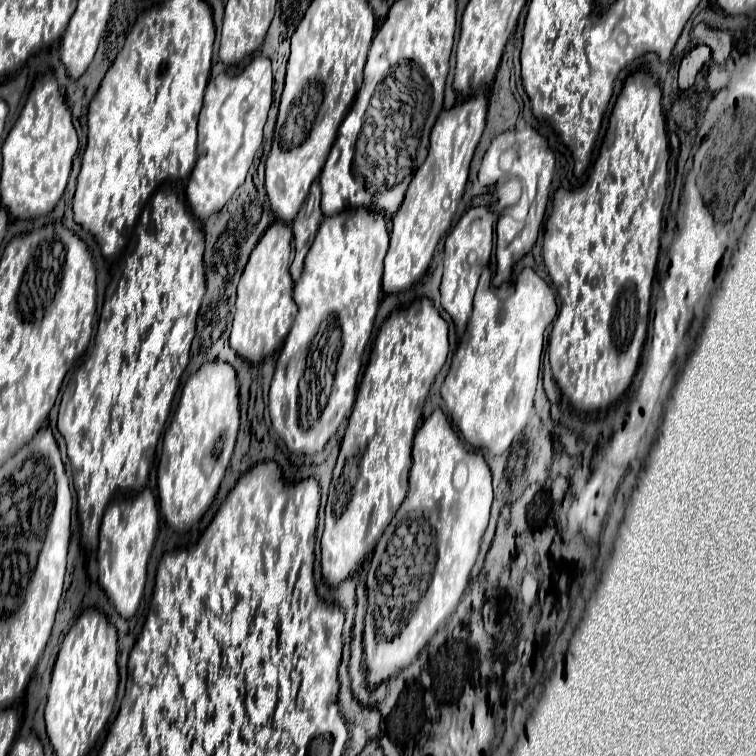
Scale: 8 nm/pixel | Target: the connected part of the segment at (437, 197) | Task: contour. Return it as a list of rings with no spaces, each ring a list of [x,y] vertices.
[[[474,94],[466,102],[454,106],[452,110],[442,112],[440,118],[436,120],[436,126],[432,128],[428,158],[418,168],[400,210],[392,218],[390,250],[384,260],[384,282],[382,282],[386,294],[404,292],[426,274],[434,250],[440,238],[450,228],[452,218],[456,214],[456,206],[464,194],[470,160],[486,126],[486,106],[488,106],[486,96]]]

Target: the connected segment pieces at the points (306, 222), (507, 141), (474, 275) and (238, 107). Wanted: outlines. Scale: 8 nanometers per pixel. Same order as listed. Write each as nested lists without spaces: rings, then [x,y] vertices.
[[[318,180],[312,184],[310,194],[306,202],[302,204],[298,216],[292,222],[294,228],[294,262],[292,262],[292,280],[298,282],[302,268],[304,268],[304,258],[314,242],[314,236],[318,232],[318,226],[322,222],[322,210],[320,210],[320,186]]]
[[[534,128],[502,132],[502,134],[498,134],[498,136],[492,140],[490,148],[486,150],[486,154],[484,154],[484,160],[482,160],[482,166],[480,166],[480,172],[478,172],[478,180],[480,180],[480,184],[482,184],[482,186],[494,186],[494,184],[496,184],[500,178],[507,178],[507,176],[510,176],[509,178],[522,178],[522,194],[519,201],[515,205],[506,208],[500,214],[497,221],[496,230],[498,230],[498,222],[500,222],[500,220],[504,220],[504,224],[508,224],[508,218],[512,218],[512,220],[516,220],[516,222],[524,222],[524,228],[520,230],[518,238],[514,238],[514,240],[512,240],[512,244],[510,244],[508,248],[504,248],[504,242],[500,242],[500,246],[498,246],[498,250],[496,250],[497,271],[492,280],[493,286],[500,286],[505,282],[513,282],[514,276],[512,276],[512,268],[514,268],[514,264],[516,264],[520,258],[524,258],[524,256],[526,256],[526,254],[528,254],[528,252],[534,248],[534,244],[536,244],[536,240],[538,240],[538,234],[540,234],[540,228],[542,228],[542,222],[544,222],[546,208],[548,208],[550,184],[552,184],[552,178],[554,178],[554,154],[552,154],[552,150],[548,148],[546,140],[544,140],[544,138],[542,138],[542,136],[540,136],[540,134],[534,130]]]
[[[484,206],[470,208],[446,238],[446,244],[444,244],[444,274],[442,274],[440,292],[442,292],[442,306],[454,318],[458,336],[464,334],[466,324],[472,316],[472,298],[474,298],[474,292],[476,292],[476,286],[478,286],[478,278],[490,262],[492,240],[494,240],[494,216]]]
[[[256,54],[238,76],[220,74],[208,82],[204,106],[198,122],[200,158],[190,174],[186,198],[190,212],[198,220],[220,212],[232,194],[244,184],[254,154],[262,144],[262,130],[272,104],[272,62]]]

